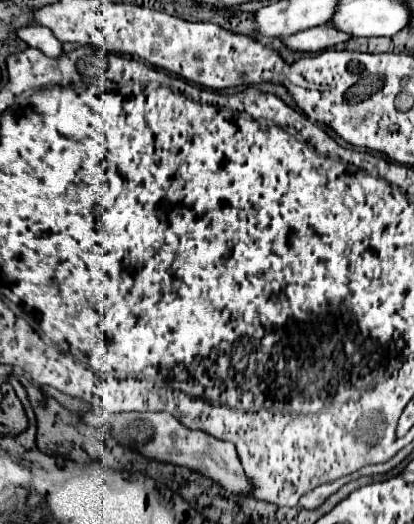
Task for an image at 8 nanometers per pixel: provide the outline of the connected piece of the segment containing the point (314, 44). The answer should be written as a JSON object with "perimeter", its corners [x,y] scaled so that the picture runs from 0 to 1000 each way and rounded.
{"perimeter":[[[775,48],[775,52],[722,59],[722,63],[703,67],[703,71],[679,74],[679,78],[703,97],[766,101],[766,97],[785,97],[785,94],[814,86],[814,82],[833,82],[838,74],[843,74],[843,67],[804,55],[800,48]]]}

